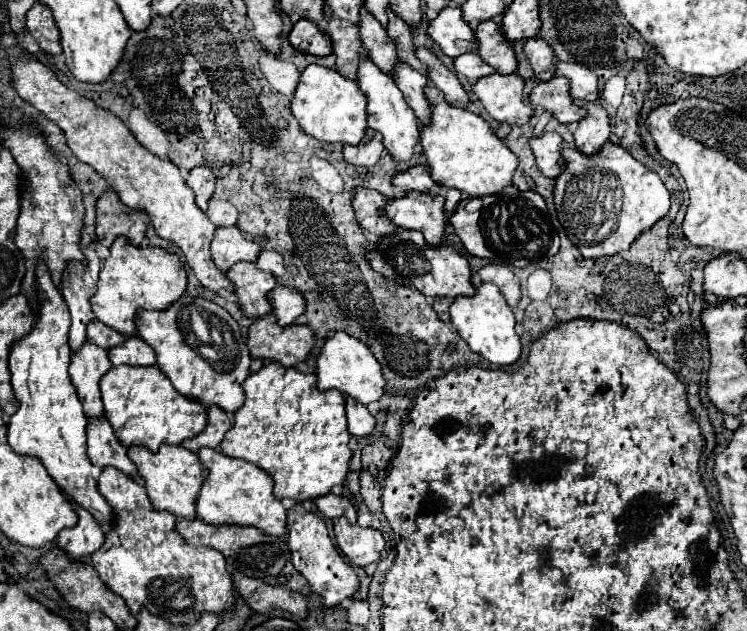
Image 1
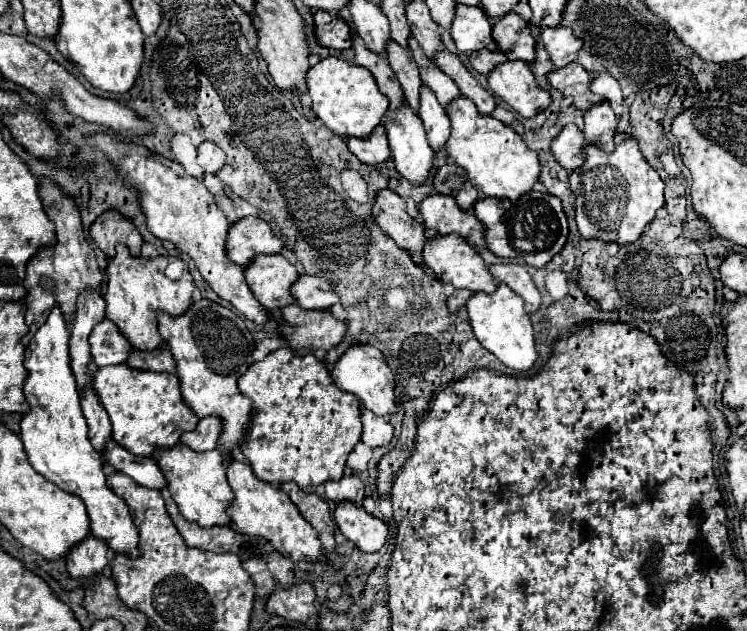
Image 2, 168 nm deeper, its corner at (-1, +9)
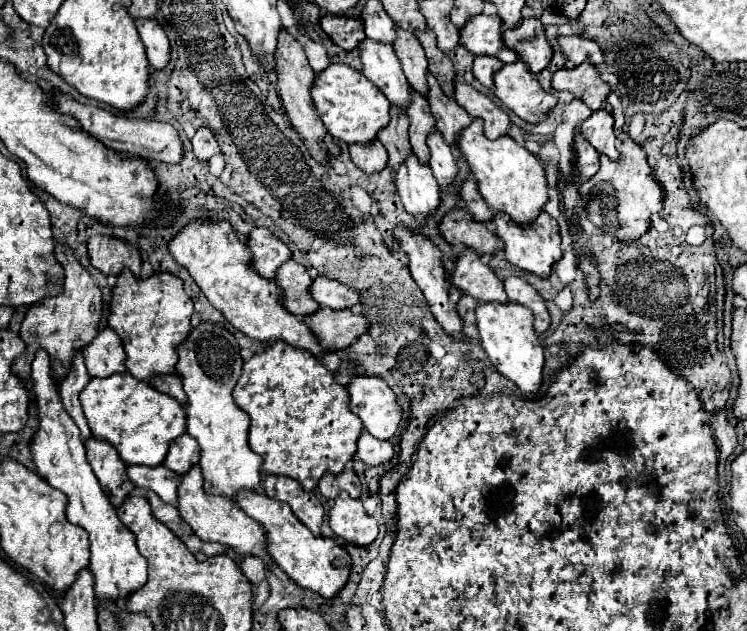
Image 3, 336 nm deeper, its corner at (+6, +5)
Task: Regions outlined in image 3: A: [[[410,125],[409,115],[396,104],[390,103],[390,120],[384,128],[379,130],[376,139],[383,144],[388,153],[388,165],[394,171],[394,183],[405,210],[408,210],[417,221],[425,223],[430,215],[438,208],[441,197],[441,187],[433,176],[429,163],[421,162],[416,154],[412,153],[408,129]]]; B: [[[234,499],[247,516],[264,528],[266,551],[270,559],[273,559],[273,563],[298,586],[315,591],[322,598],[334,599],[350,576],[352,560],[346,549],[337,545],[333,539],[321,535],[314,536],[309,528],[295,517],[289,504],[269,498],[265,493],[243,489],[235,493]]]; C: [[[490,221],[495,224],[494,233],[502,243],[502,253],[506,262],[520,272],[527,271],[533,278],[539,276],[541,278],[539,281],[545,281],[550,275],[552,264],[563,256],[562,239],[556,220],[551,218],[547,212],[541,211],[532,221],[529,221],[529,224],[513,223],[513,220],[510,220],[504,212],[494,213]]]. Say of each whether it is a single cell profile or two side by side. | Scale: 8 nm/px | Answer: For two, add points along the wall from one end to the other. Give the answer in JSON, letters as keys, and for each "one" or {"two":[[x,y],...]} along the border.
{"A":{"two":[[411,153],[396,167],[396,171]]},"B":"one","C":"one"}

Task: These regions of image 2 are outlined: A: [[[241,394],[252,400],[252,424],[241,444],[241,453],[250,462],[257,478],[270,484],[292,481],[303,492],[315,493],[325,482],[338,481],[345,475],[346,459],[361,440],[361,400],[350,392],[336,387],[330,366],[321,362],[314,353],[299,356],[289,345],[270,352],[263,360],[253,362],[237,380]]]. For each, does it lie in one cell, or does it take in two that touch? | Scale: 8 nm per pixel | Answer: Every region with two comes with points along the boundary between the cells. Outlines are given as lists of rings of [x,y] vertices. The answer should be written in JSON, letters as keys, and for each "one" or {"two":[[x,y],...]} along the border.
{"A":"one"}

